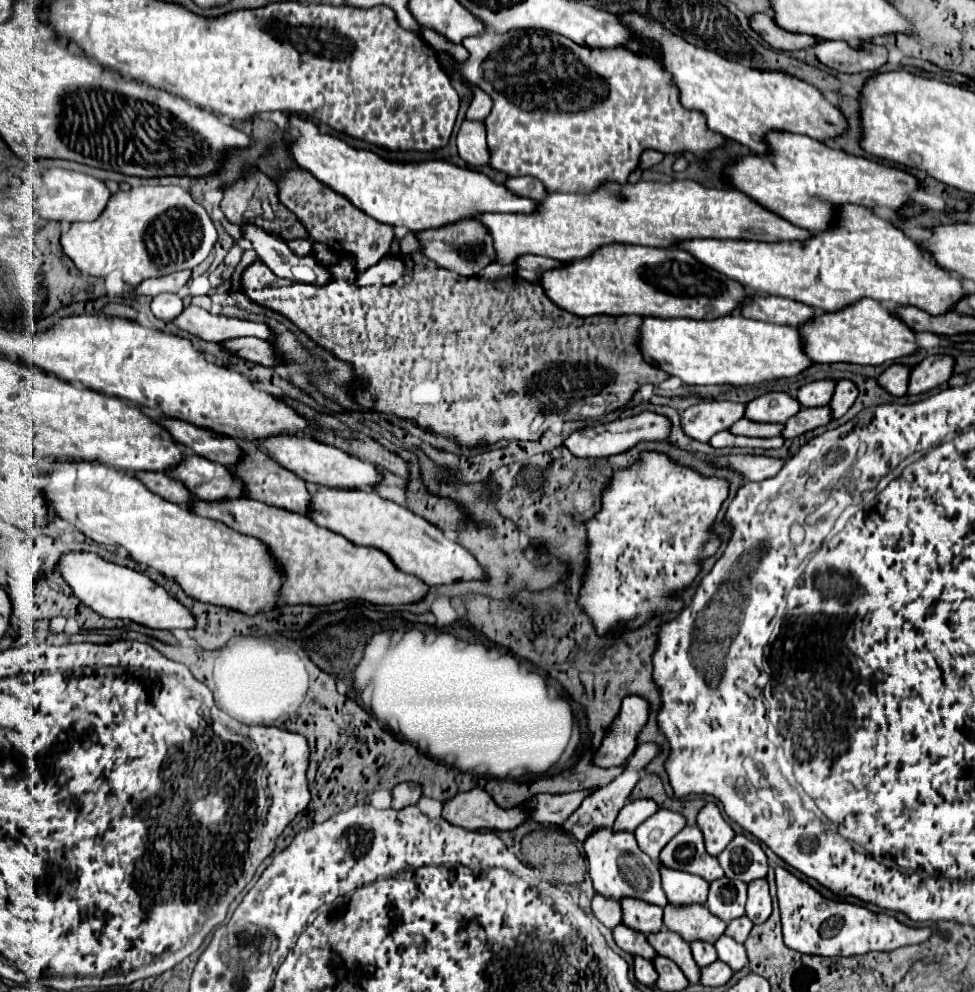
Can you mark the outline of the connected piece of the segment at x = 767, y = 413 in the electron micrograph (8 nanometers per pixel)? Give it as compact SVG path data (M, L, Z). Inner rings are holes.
M782 391L764 393L746 405L744 417L762 423L786 423L802 409L800 401Z

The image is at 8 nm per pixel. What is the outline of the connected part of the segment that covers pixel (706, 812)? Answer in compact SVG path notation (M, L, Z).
M706 803L698 813L698 827L704 835L706 851L710 855L718 855L726 849L726 845L734 839L734 829L724 821L716 803Z

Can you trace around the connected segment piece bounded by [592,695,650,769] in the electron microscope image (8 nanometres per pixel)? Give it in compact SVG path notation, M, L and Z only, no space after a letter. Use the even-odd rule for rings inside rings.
M628 695L622 701L620 713L614 717L612 725L604 731L600 747L594 751L592 763L596 767L620 767L634 753L638 735L648 723L650 703L640 695Z

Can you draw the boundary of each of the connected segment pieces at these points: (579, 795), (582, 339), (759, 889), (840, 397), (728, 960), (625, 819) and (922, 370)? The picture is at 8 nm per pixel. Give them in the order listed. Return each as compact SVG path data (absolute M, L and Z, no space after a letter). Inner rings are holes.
M592 789L558 795L536 795L528 803L532 807L530 819L542 825L564 825L588 795L592 795Z
M420 251L410 253L410 255L402 255L400 259L404 263L404 275L400 281L392 283L392 285L370 285L370 287L356 287L356 259L352 255L338 255L338 261L334 265L328 265L326 269L332 275L332 281L326 285L306 285L306 283L294 283L288 279L280 279L276 275L272 275L268 271L268 267L264 267L264 263L254 261L252 265L248 265L242 273L240 279L240 287L242 293L246 297L250 297L254 303L272 309L284 317L288 317L302 333L306 333L316 345L320 345L322 349L330 351L336 359L346 361L354 367L356 373L356 389L352 391L354 399L358 405L366 407L366 409L374 409L378 413L390 413L396 415L400 419L406 421L414 421L418 423L422 429L442 435L446 439L456 441L460 447L464 449L474 449L474 447L484 447L484 445L492 445L500 439L540 439L540 435L556 421L578 421L578 419L602 419L606 417L606 413L626 405L632 397L632 393L644 385L644 383L652 383L652 385L660 385L664 379L668 379L668 375L664 371L660 371L654 365L648 365L640 359L640 351L636 351L636 327L640 327L640 317L636 315L590 315L590 317L578 317L572 315L560 307L556 307L546 295L544 289L538 283L530 283L522 277L506 277L506 279L496 279L496 281L488 281L482 277L462 277L456 275L440 265L436 265L432 259L428 259L426 255L422 255ZM500 417L506 417L506 425L500 427Z
M756 879L748 883L748 901L746 901L746 917L752 923L764 923L772 913L772 899L768 893L768 881Z
M842 379L836 383L836 391L834 391L834 397L830 401L830 407L832 407L832 417L838 419L842 417L854 403L854 399L858 397L858 387L850 381L850 379Z
M722 935L716 943L716 953L718 953L718 959L724 961L726 965L730 965L734 971L736 969L742 969L746 965L746 951L744 951L744 945L736 943L732 937L728 935Z
M636 799L636 801L628 801L616 823L614 823L614 831L634 831L640 823L644 823L648 817L652 817L658 811L658 803L652 799Z
M930 355L918 363L910 375L910 395L926 393L942 383L946 383L954 373L954 357L950 355Z

